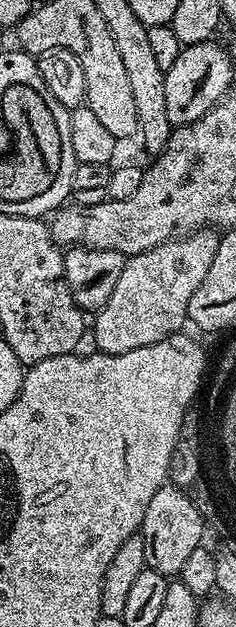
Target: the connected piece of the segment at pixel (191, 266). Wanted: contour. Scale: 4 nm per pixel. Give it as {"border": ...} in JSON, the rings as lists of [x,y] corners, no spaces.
{"border":[[[205,227],[127,258],[122,275],[118,275],[118,287],[95,314],[97,350],[125,353],[181,332],[188,321],[190,298],[198,291],[198,283],[206,279],[206,271],[210,271],[220,238],[217,230]]]}

